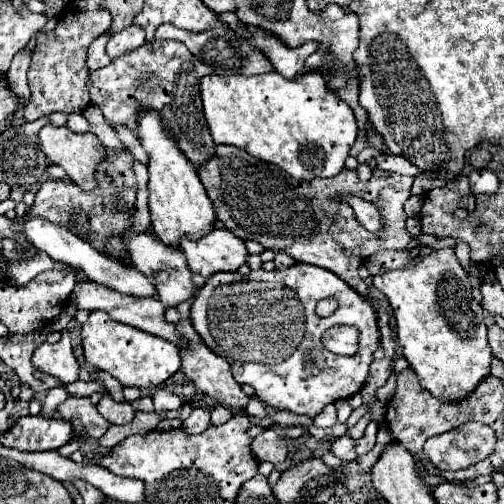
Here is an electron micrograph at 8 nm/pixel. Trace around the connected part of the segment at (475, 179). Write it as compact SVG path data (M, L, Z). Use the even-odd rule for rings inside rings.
M480 169L480 171L470 171L468 173L468 179L470 179L470 188L473 195L495 194L499 188L499 179L496 177L496 173L488 171L488 169Z

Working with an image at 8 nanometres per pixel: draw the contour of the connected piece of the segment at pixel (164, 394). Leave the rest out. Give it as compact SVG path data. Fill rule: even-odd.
M158 389L154 395L152 395L152 401L154 401L154 407L156 407L156 413L162 413L162 411L170 411L170 409L180 409L184 405L182 397L168 391L168 389Z

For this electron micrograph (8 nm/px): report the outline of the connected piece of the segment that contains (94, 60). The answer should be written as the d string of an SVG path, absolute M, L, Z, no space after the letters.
M104 33L100 37L96 37L92 41L92 45L88 47L88 69L90 71L96 71L100 67L105 67L112 61L108 55L106 55L106 43L108 43L108 35L110 33Z

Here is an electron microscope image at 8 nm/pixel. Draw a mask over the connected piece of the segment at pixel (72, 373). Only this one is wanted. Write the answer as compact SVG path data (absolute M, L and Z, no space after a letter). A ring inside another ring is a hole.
M62 331L62 339L54 345L50 343L42 343L32 357L32 363L36 369L40 369L42 373L48 373L52 377L56 377L62 385L74 383L78 379L78 361L72 355L72 345L70 345L70 337L66 331Z

